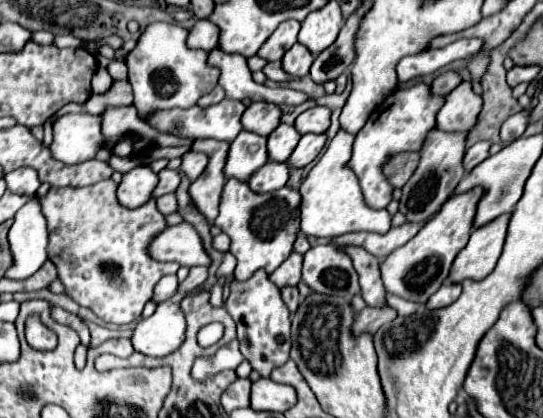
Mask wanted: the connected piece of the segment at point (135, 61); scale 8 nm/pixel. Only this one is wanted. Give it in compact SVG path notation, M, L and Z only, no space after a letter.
M156 21L146 27L140 35L136 47L126 55L128 81L134 89L134 105L138 115L146 115L154 109L188 109L196 101L210 93L220 77L220 69L208 63L208 51L190 49L186 45L188 29L176 23Z

